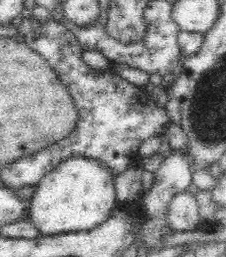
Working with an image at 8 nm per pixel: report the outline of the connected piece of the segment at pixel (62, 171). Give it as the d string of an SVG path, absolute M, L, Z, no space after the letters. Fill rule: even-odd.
M82 156L65 158L34 186L28 218L42 235L92 230L110 216L110 210L117 202L115 176L98 159Z

